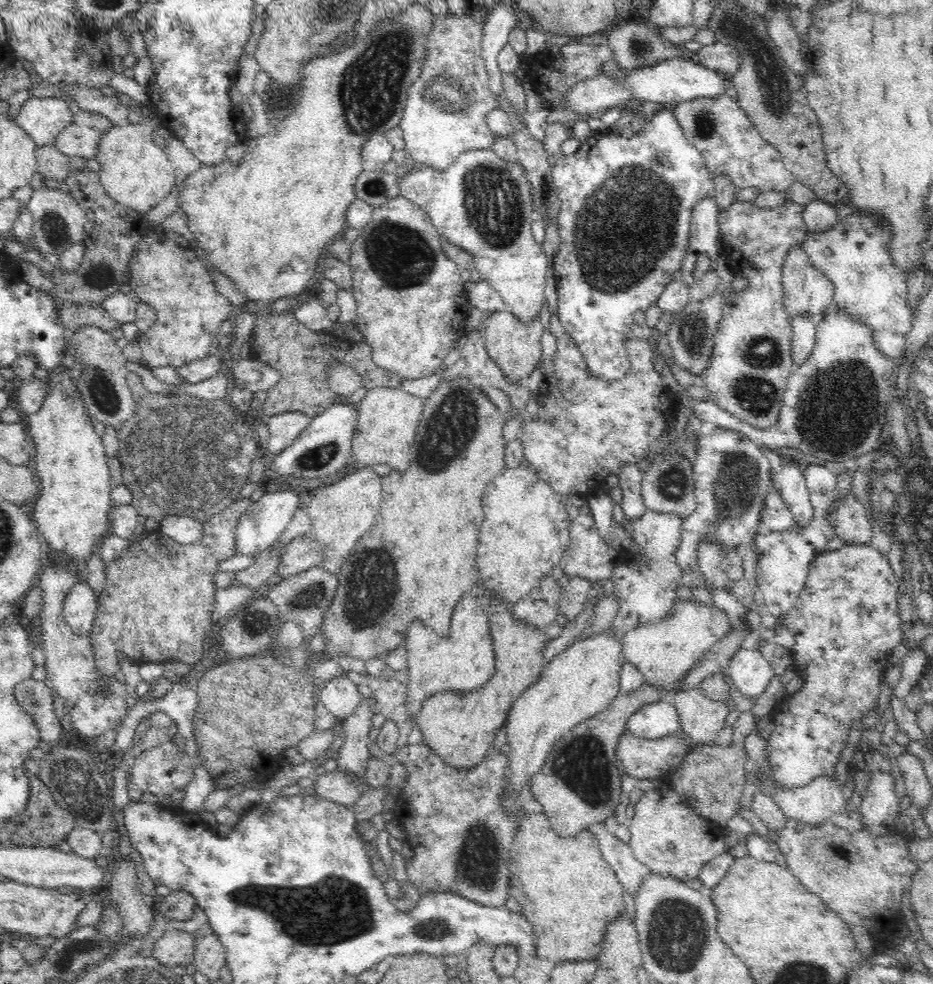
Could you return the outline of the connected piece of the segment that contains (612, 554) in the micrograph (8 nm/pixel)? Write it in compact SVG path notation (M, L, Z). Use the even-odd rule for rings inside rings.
M584 502L584 504L572 514L569 539L568 548L566 548L560 562L563 574L566 574L569 579L574 576L581 576L589 580L592 584L599 580L612 579L614 567L617 567L618 549L606 544L606 542L602 540L596 528L595 518L587 502Z

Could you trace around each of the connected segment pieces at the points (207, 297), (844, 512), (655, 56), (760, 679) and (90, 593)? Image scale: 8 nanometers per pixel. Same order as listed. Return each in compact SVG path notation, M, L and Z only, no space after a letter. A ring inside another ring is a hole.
M162 225L150 226L143 230L141 242L138 244L138 254L129 261L128 283L131 287L131 295L156 311L154 324L142 333L138 340L142 356L139 364L145 368L152 367L180 367L207 357L214 351L215 341L219 336L220 324L226 319L232 319L234 309L226 296L220 294L216 284L210 276L210 272L198 260L192 244L183 235L172 230L166 230Z
M853 492L838 502L833 515L833 532L844 542L854 545L870 545L872 542L874 532L870 518Z
M625 20L607 32L607 45L613 50L613 61L621 72L632 72L678 56L682 51L661 37L652 24Z
M739 649L726 670L734 686L744 695L758 698L775 672L760 650Z
M80 582L70 589L64 605L63 616L71 630L89 638L99 608L99 598L94 590L87 583Z

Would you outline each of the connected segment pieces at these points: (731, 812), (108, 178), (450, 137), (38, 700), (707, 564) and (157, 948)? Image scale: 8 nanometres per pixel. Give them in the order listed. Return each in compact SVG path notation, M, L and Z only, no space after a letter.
M751 710L740 712L739 717L732 724L734 734L728 746L696 744L686 756L682 768L679 768L675 775L669 774L668 781L663 784L681 792L698 816L710 819L712 823L724 830L728 820L738 813L740 796L746 782L746 768L749 766L745 739L756 730L757 726Z
M147 122L128 126L115 126L102 137L97 149L96 160L100 161L99 181L103 188L116 202L138 212L141 216L148 214L160 200L164 200L177 184L175 168L165 150L160 149L154 140L155 133Z
M470 12L461 16L447 14L434 18L434 28L428 34L426 62L420 68L420 78L408 90L408 108L399 127L404 132L406 151L413 158L413 164L430 166L438 171L446 171L456 158L470 150L490 149L498 139L485 123L487 115L498 107L497 98L489 87L489 74L483 59L481 42L483 25L472 18Z
M30 677L19 682L14 694L39 729L41 740L55 745L62 740L64 728L54 713L51 687L46 682Z
M702 542L698 546L699 571L705 576L705 582L716 590L726 590L730 583L728 575L722 568L723 555L721 547L715 542Z
M168 927L153 946L152 957L163 965L186 967L195 959L196 934Z

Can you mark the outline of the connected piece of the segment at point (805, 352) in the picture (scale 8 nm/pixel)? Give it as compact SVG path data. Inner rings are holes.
M796 314L791 316L793 369L802 366L810 358L815 345L817 327L813 324L810 315Z

